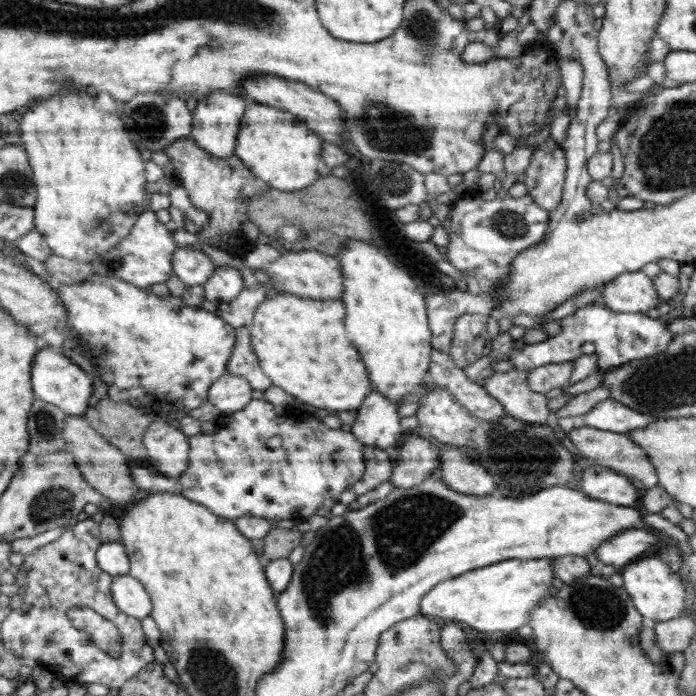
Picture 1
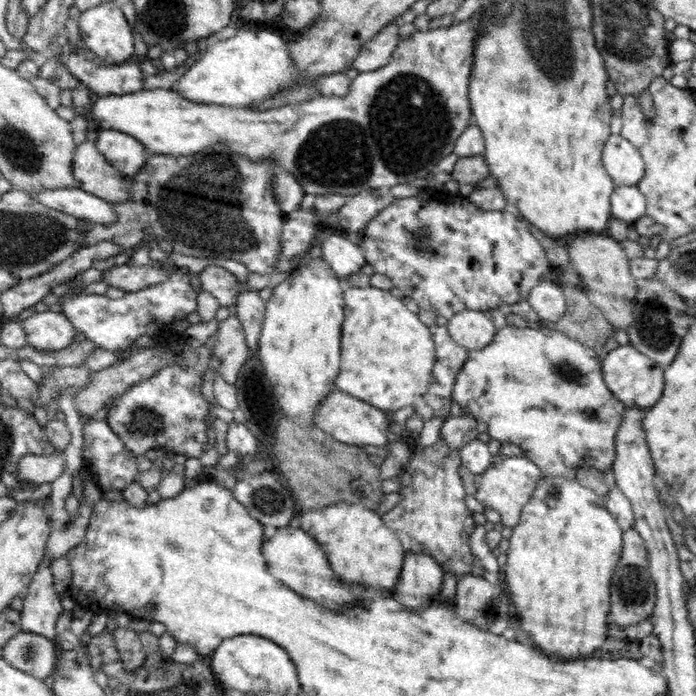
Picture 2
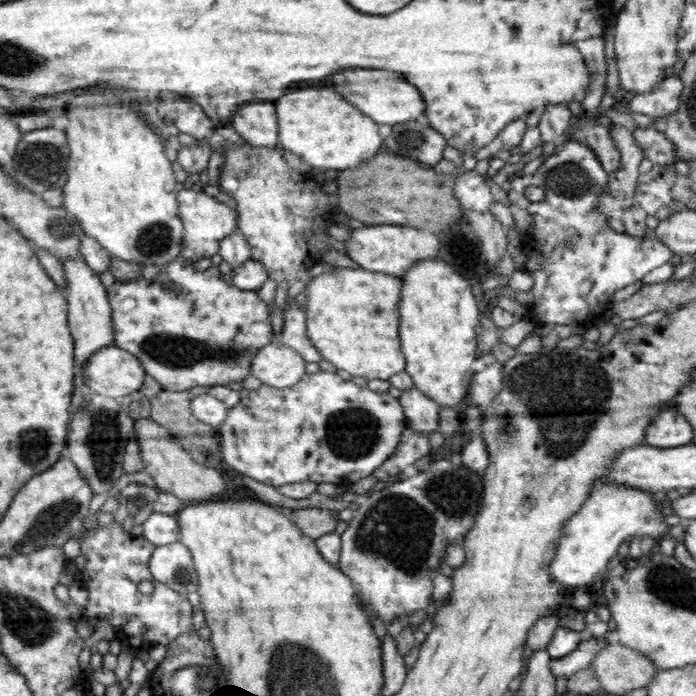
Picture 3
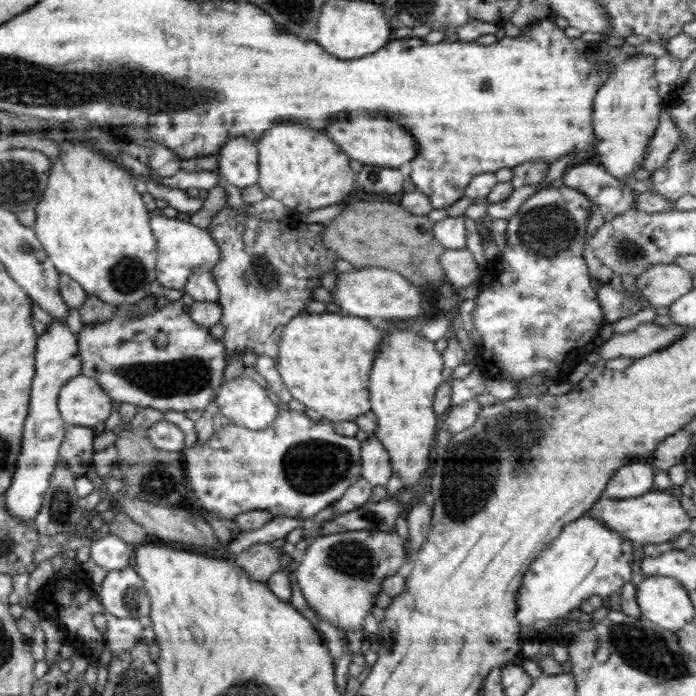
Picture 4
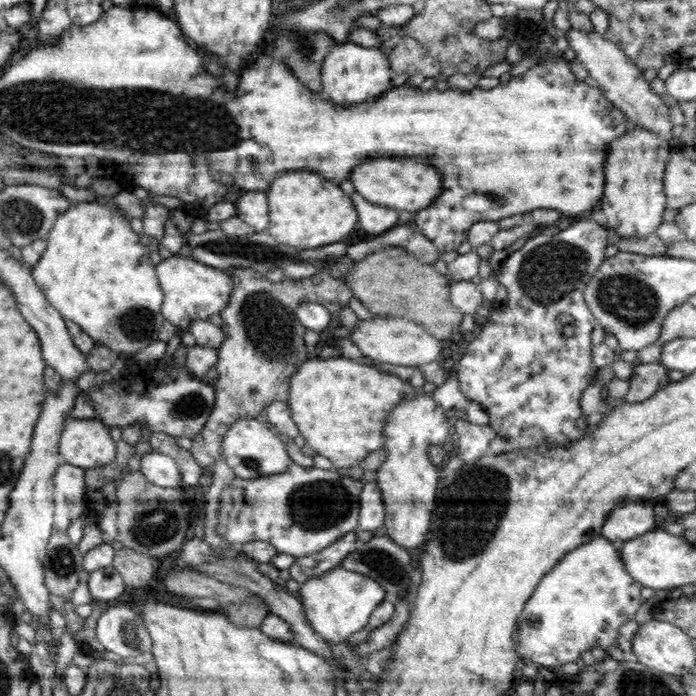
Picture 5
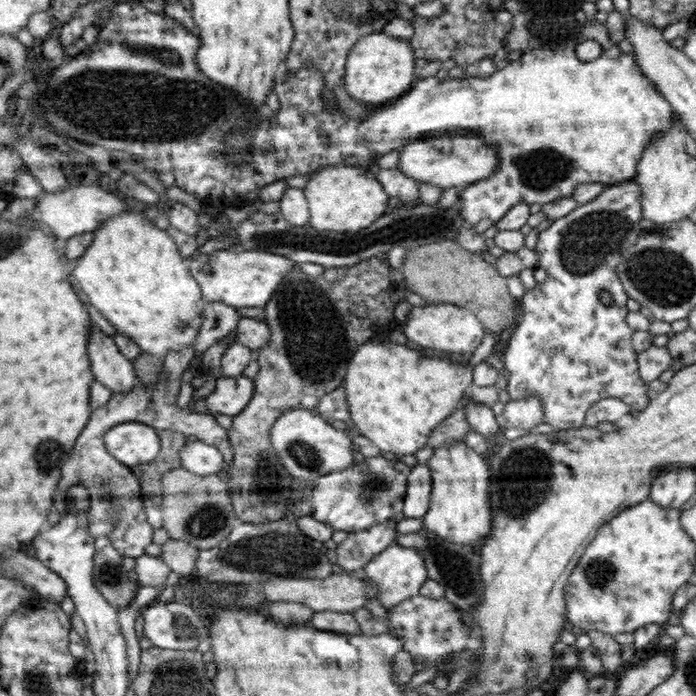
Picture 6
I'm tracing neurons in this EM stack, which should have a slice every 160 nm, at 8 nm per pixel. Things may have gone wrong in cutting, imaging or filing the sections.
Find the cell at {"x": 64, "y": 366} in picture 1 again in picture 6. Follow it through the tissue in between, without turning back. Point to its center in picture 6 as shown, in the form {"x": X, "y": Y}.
{"x": 134, "y": 444}

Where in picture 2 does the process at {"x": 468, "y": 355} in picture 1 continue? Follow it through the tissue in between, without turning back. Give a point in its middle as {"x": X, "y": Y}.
{"x": 231, "y": 347}

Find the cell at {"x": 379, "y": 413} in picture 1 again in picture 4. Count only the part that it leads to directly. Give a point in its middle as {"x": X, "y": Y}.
{"x": 376, "y": 466}

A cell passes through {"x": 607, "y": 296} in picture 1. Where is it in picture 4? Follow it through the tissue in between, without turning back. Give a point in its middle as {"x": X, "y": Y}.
{"x": 661, "y": 285}

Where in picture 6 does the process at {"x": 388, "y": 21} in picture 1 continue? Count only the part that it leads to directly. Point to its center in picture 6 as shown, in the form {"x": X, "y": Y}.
{"x": 379, "y": 69}

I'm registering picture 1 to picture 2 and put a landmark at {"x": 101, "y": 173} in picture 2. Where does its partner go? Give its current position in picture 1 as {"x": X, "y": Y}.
{"x": 630, "y": 457}

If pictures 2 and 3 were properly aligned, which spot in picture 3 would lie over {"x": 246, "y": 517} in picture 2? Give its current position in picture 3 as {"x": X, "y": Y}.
{"x": 432, "y": 118}

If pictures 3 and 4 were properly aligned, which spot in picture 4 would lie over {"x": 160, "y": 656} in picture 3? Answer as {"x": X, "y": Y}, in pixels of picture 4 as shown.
{"x": 106, "y": 683}

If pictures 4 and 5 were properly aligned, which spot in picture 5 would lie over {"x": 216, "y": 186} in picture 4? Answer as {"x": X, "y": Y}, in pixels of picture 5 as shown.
{"x": 218, "y": 225}

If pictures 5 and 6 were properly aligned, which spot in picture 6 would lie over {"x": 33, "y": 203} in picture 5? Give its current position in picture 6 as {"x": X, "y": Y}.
{"x": 65, "y": 201}

